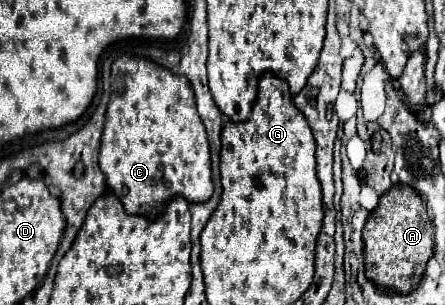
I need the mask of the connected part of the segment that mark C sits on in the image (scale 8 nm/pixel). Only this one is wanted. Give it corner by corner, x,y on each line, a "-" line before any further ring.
123,55
111,67
111,89
113,91
101,137
99,167
109,189
117,195
117,199
121,199
125,211
155,219
155,215
165,211
165,203
177,195
189,203
209,201
213,195
209,143
201,117
195,109
195,95
189,87
189,81
183,75
173,75
167,67
161,67
151,59

